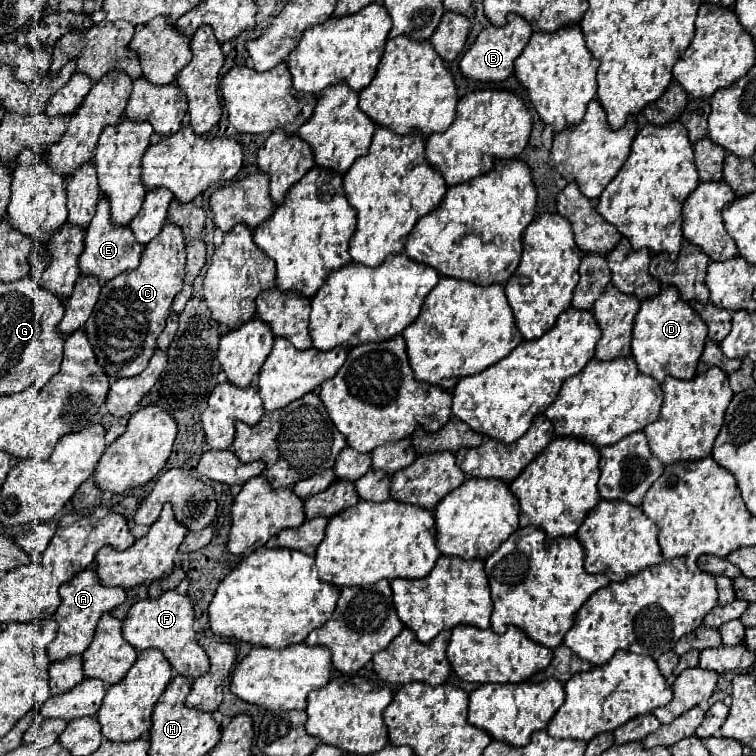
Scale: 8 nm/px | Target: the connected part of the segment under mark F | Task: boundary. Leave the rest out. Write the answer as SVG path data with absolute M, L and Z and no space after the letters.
M166 591L158 599L148 597L144 601L136 601L124 619L122 635L132 647L136 647L140 651L144 651L148 647L164 651L166 659L180 675L196 679L202 673L206 673L208 655L202 651L204 647L198 645L196 631L194 631L194 619L196 617L194 617L194 607L192 607L190 597L180 595L178 591Z

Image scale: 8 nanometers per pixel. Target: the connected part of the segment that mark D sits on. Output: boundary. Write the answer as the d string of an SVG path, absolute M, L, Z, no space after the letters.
M666 285L658 295L644 299L640 305L632 331L632 357L636 359L638 369L642 369L644 375L652 375L658 383L662 383L666 375L690 379L696 373L706 337L708 329L702 317L682 301L674 285Z

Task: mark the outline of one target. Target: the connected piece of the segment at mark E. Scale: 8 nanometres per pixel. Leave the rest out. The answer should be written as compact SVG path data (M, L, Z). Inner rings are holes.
M100 197L98 201L98 209L96 215L92 219L92 223L86 229L86 237L84 237L84 251L80 255L80 269L84 275L96 275L102 281L110 281L116 277L116 273L128 271L128 269L136 269L140 263L140 253L142 253L142 245L138 245L138 241L134 239L134 233L128 225L112 225L112 213L110 213L110 205L106 197Z

